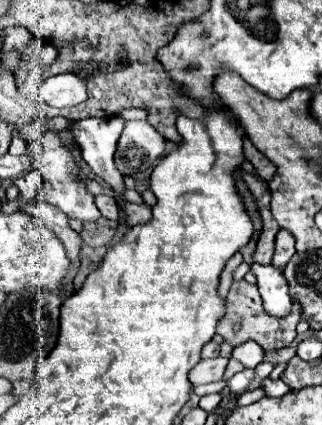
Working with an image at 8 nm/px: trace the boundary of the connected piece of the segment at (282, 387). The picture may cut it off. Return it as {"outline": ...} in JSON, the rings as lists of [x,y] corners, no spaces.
{"outline":[[[270,378],[264,380],[264,386],[262,388],[266,390],[268,396],[284,396],[284,394],[290,392],[290,388],[282,380],[270,380]]]}

